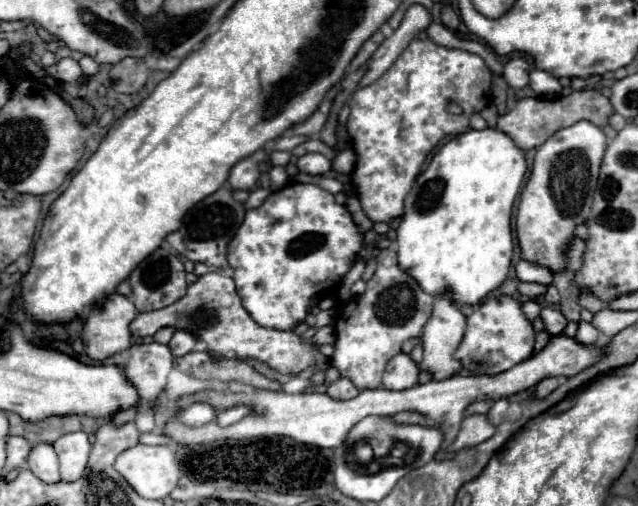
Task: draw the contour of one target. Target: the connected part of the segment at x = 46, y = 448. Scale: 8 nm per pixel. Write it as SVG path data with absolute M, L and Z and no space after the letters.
M37 444L31 454L29 454L29 462L27 462L29 470L47 484L53 482L61 482L61 474L59 474L59 462L57 462L57 454L53 450L51 444Z

